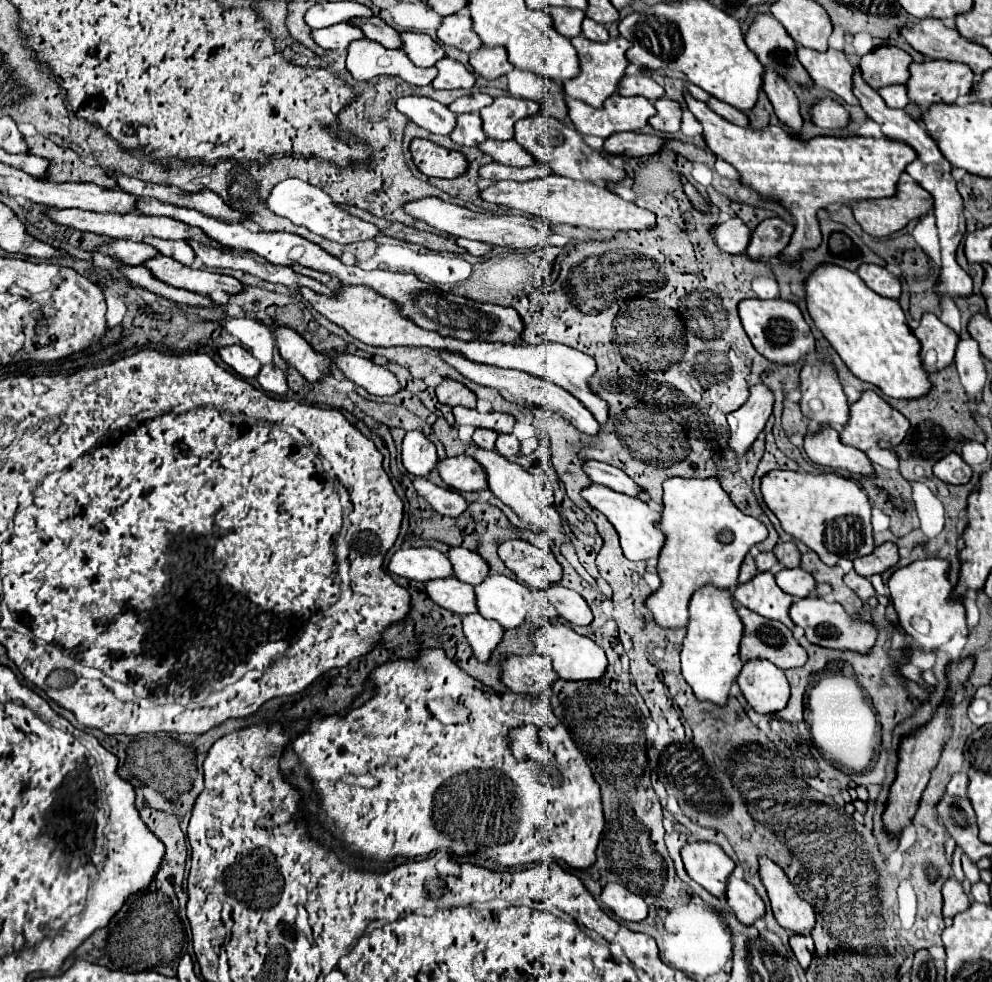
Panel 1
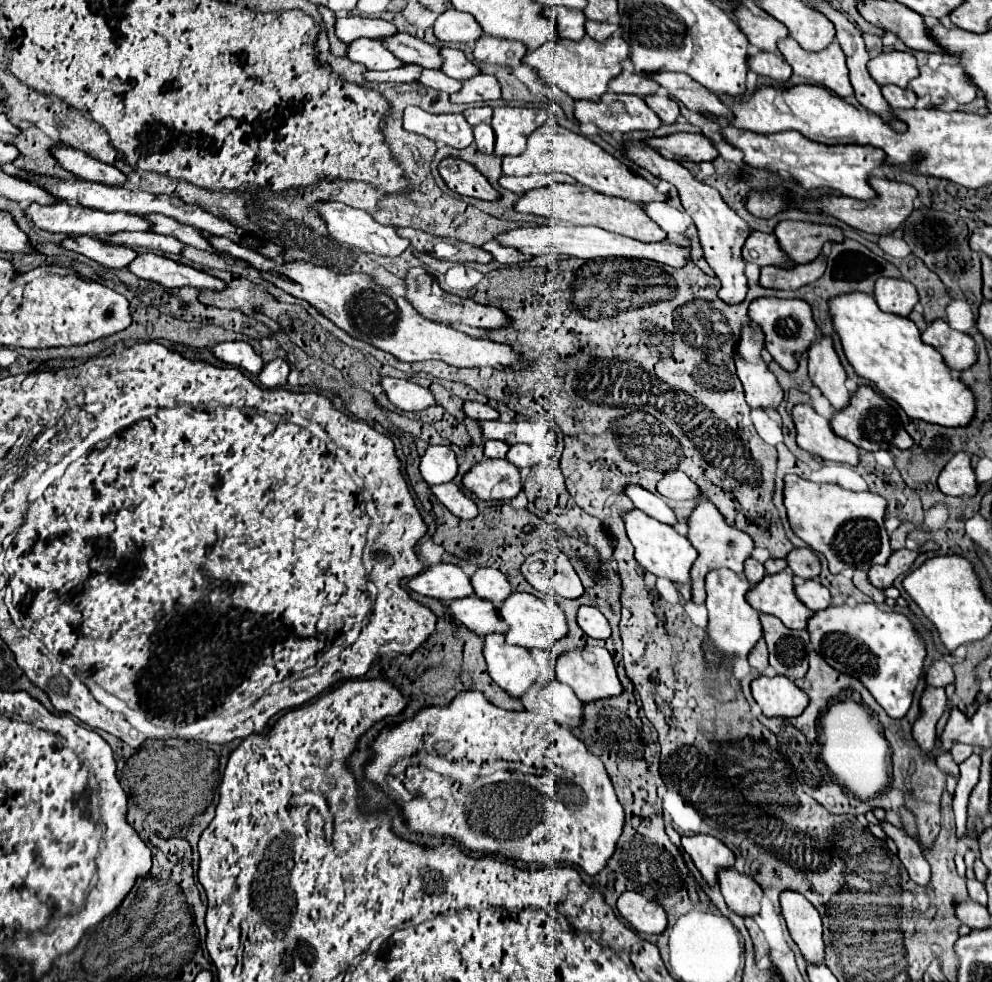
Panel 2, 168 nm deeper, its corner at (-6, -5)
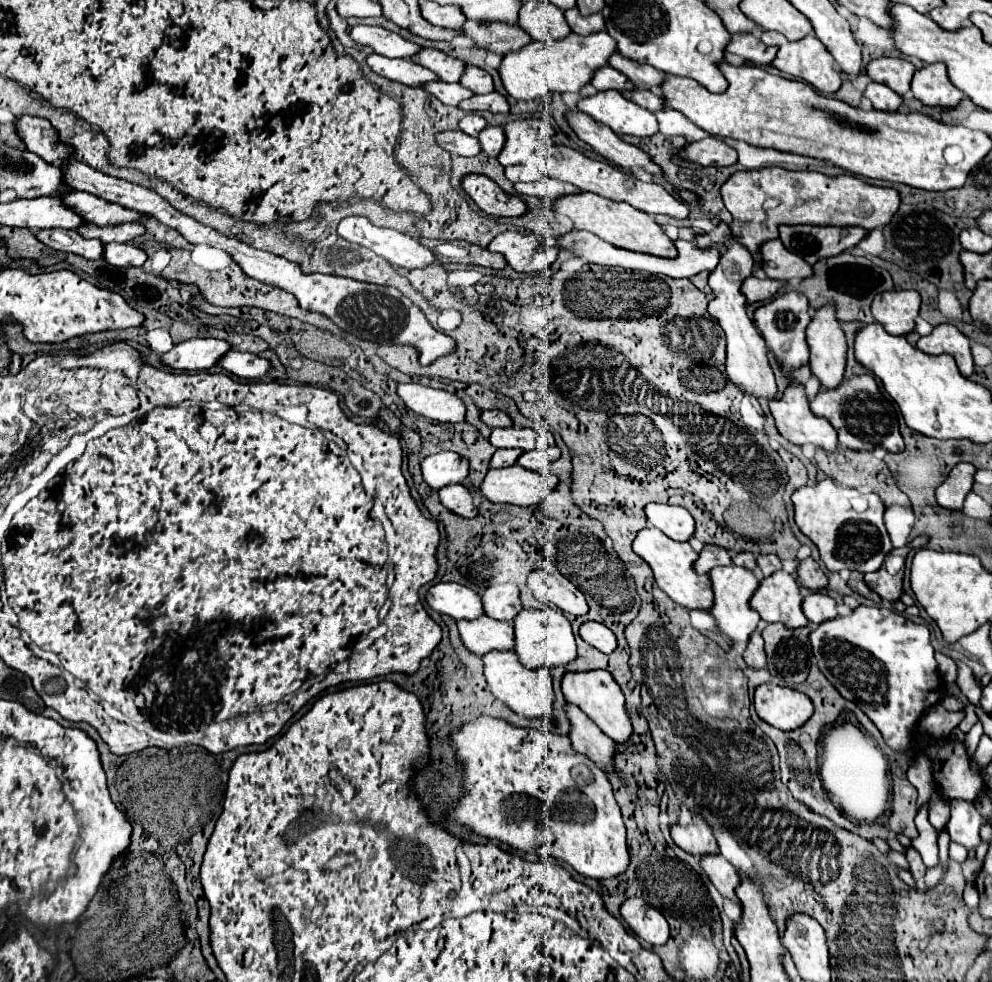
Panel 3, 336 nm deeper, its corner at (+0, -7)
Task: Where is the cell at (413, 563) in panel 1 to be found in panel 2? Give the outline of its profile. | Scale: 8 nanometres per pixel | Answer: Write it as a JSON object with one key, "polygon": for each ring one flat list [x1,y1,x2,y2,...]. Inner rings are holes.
{"polygon":[[435,563,415,577,409,577,407,587,441,601,453,601,473,593,469,577,453,563]]}

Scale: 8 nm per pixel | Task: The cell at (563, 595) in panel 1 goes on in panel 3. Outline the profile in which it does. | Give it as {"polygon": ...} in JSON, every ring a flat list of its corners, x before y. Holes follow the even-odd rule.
{"polygon":[[587,621,581,625,581,639,587,641,589,645,593,645,595,649,599,649,601,653,613,653,615,647,617,647,617,639,615,635,611,633,611,629,607,629,605,625,601,623,593,623,593,621]]}

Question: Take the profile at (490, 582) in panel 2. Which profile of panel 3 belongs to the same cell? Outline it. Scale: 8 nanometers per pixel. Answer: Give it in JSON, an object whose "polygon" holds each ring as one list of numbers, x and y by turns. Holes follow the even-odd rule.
{"polygon":[[513,583,491,585,483,595,485,613,497,621,513,621,515,615,523,609,519,599,519,587]]}

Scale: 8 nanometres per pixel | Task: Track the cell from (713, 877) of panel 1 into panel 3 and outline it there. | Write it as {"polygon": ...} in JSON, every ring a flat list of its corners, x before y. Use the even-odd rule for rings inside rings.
{"polygon":[[693,813,693,819,689,825,675,823,671,827,671,837,687,853,695,853,699,857,709,853,715,853,715,855,719,853,719,845,713,837,713,829,699,813]]}

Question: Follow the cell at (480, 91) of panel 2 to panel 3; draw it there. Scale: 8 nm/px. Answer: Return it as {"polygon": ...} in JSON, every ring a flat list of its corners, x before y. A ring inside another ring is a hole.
{"polygon":[[487,93,487,95,475,95,475,97,471,97,471,101,463,101,463,105,459,105,459,107,463,107,465,111,491,111,491,113,509,113,509,103,507,103,507,99,501,95,501,93]]}

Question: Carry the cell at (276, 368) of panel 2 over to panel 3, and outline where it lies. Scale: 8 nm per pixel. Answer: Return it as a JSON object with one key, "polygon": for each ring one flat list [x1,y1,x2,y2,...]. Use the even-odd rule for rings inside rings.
{"polygon":[[227,351,219,361,219,367,225,371,241,377,241,379,261,379,269,371,269,361,261,359,259,355,253,353,241,353,241,351]]}

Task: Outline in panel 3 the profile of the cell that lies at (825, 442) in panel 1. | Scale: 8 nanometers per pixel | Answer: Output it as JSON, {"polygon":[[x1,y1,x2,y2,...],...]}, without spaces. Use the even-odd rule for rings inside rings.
{"polygon":[[791,379,783,397,769,401,769,411,775,419,777,431,791,443,813,443,823,447,825,451,837,447,835,429,827,419,811,413,805,387,799,381]]}

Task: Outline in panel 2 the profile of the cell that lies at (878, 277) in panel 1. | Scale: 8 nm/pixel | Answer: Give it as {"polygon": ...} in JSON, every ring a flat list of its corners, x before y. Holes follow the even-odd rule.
{"polygon":[[879,277,875,281,875,301,883,311,907,317,915,303,919,301,919,297,911,283,903,279]]}

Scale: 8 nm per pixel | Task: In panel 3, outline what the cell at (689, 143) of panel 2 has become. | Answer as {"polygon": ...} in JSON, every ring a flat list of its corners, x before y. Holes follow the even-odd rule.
{"polygon":[[715,137,693,141,687,149,681,149,679,155,699,165,715,165,715,167,725,165,727,167,727,165,737,163,737,151,729,147,725,141,715,141]]}

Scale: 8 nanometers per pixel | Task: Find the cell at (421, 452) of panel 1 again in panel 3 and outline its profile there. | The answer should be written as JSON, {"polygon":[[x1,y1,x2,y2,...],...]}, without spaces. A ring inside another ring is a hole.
{"polygon":[[439,451,423,459,421,471,429,487,441,489,451,483,461,483,469,475,469,459,453,451]]}

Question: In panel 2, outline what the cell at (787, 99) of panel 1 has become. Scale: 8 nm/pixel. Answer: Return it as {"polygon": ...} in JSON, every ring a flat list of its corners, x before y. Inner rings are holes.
{"polygon":[[753,51,749,55,749,69,753,69,761,77,769,77,777,83,787,83,791,77,791,67,779,53]]}

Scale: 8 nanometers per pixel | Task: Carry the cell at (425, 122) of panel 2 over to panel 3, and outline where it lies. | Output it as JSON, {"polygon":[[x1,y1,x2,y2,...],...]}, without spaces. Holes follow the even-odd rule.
{"polygon":[[447,131,439,133,439,145,449,151,451,155,461,155,461,157,475,157,481,153,481,143,477,137,471,137,463,131]]}

